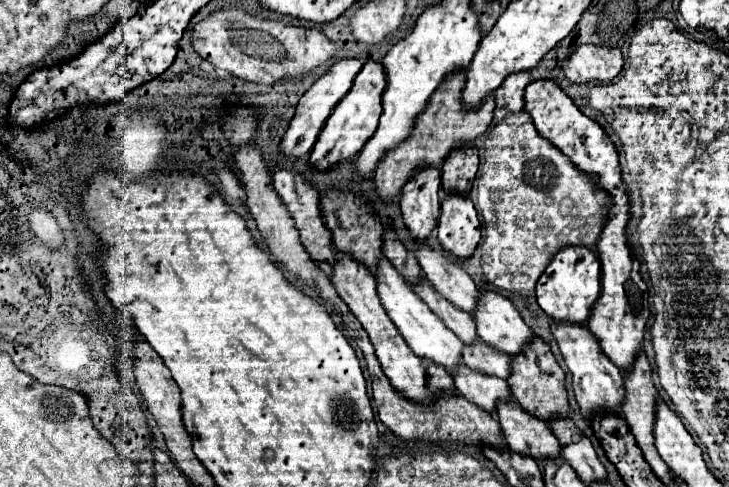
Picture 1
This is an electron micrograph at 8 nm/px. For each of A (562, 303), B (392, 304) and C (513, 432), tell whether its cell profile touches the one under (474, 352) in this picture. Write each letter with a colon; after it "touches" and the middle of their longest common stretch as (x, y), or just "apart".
A: apart
B: touches (460, 353)
C: apart

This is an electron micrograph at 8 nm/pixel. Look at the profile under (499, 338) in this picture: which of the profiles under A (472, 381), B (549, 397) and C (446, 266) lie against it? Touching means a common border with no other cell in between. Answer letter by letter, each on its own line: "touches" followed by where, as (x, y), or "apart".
A: apart
B: touches (524, 346)
C: touches (476, 301)

